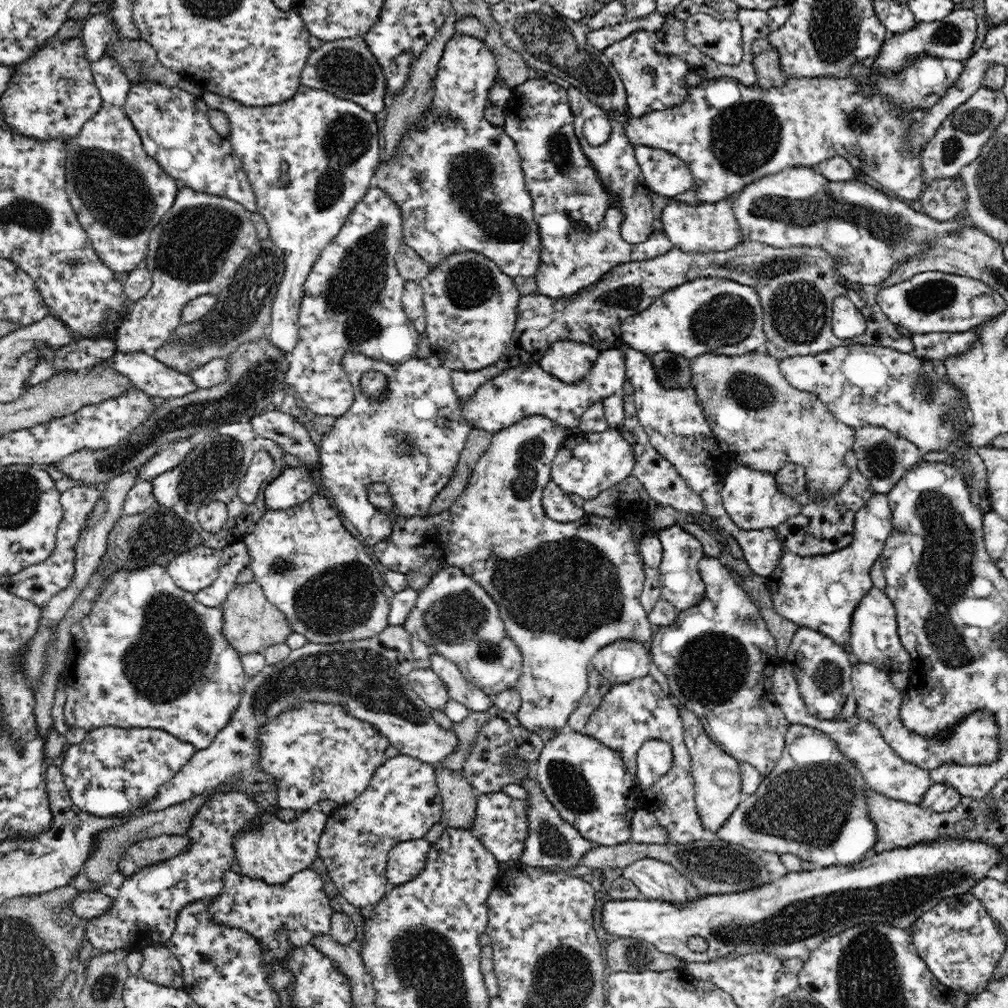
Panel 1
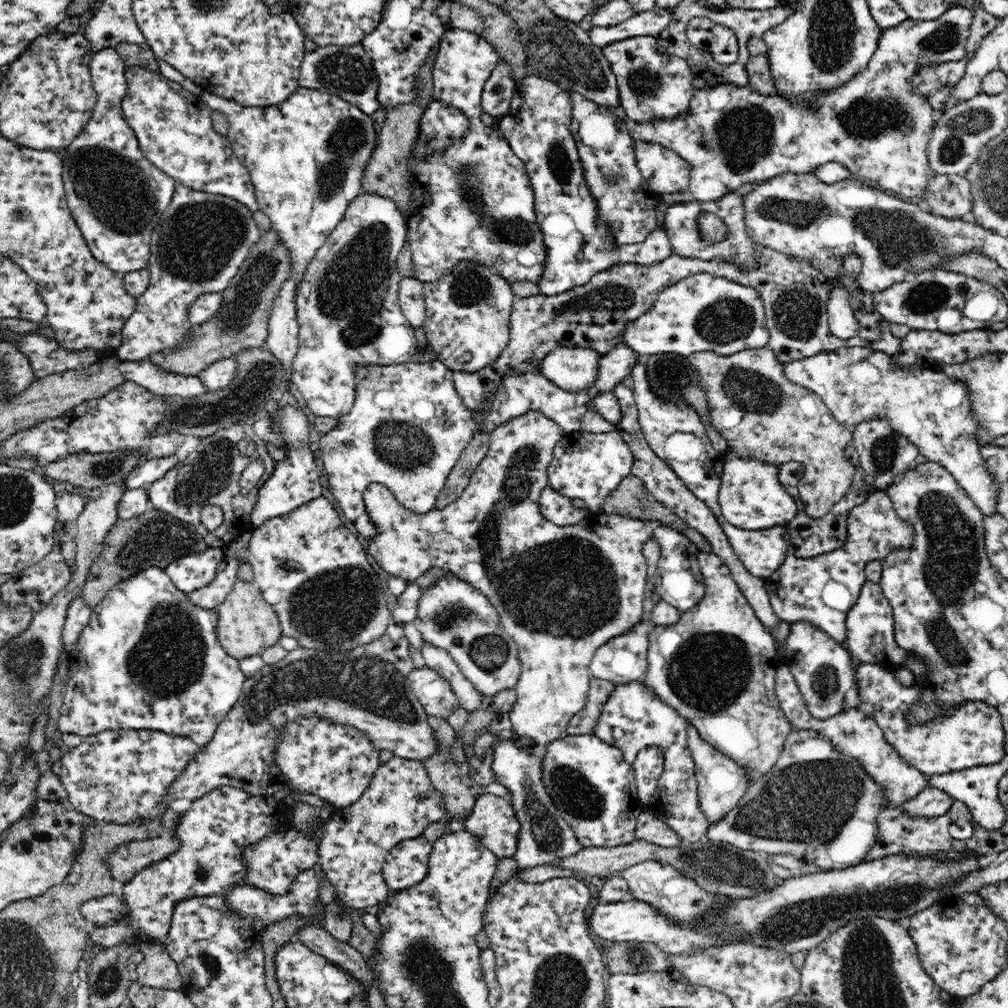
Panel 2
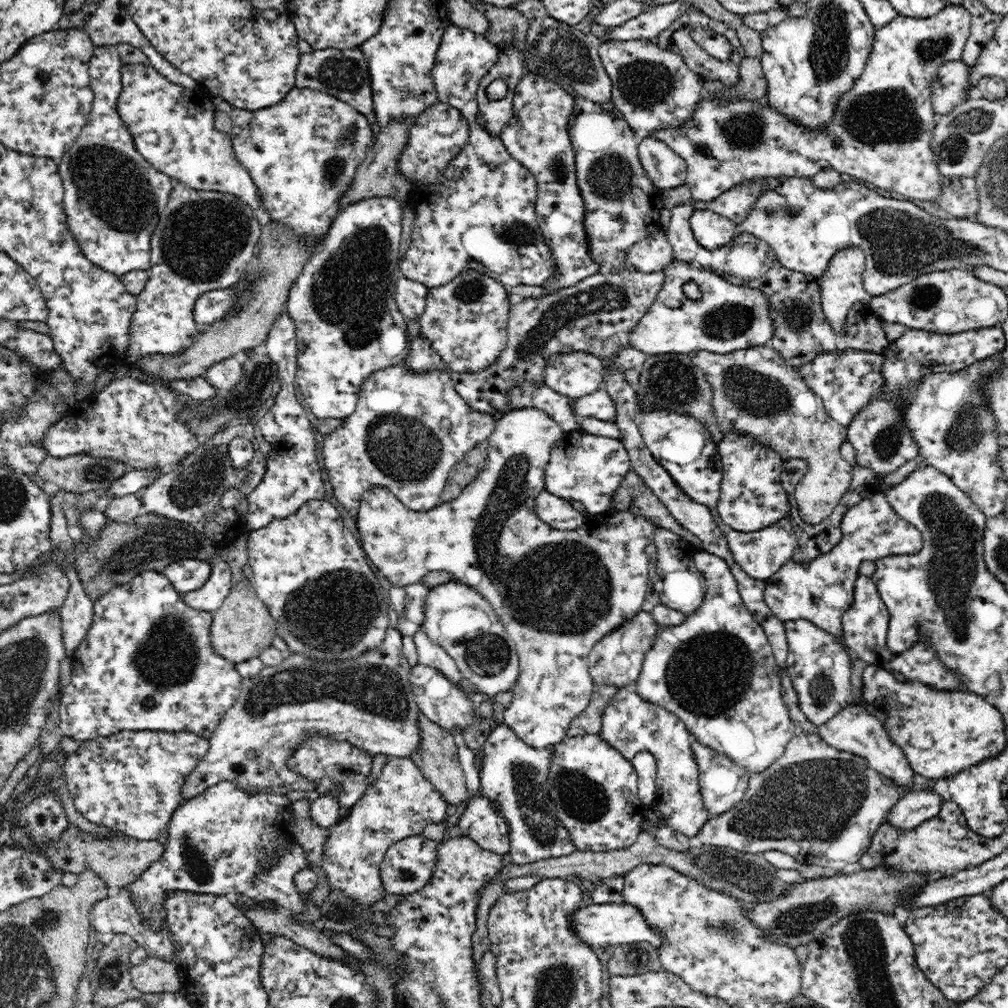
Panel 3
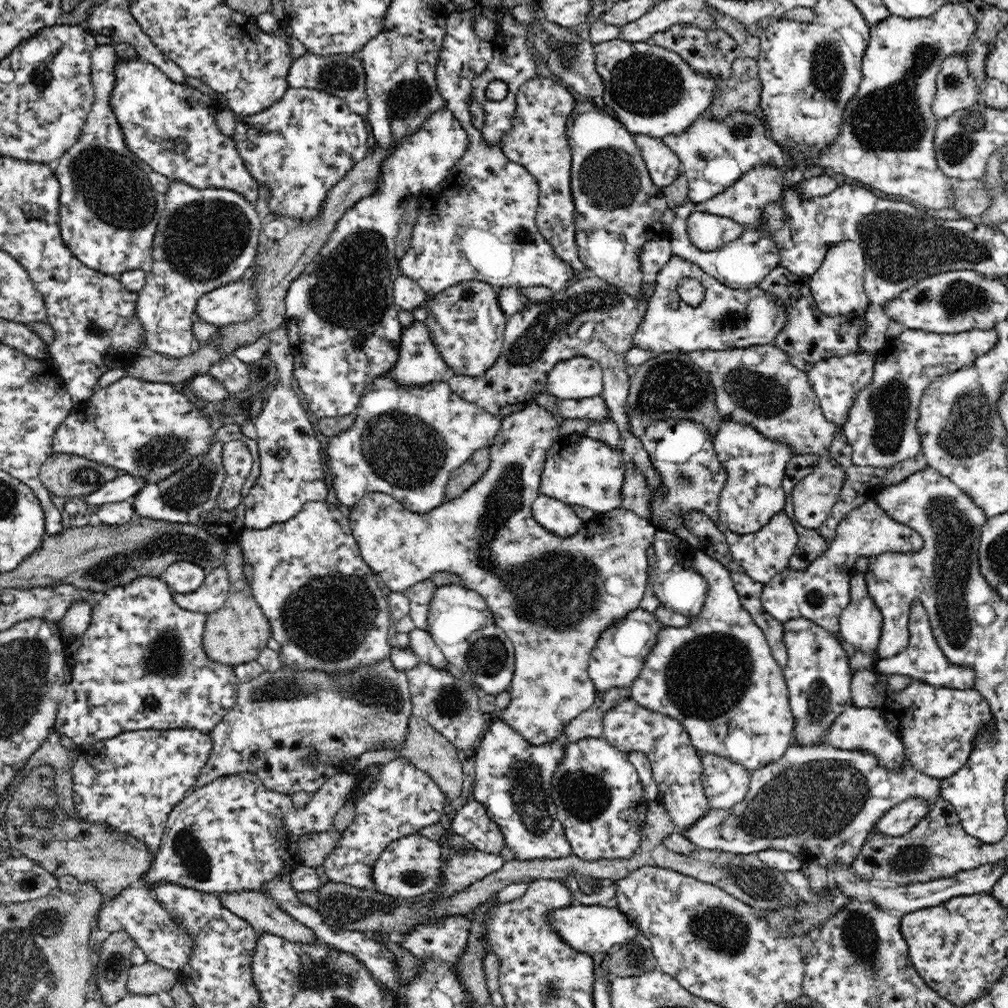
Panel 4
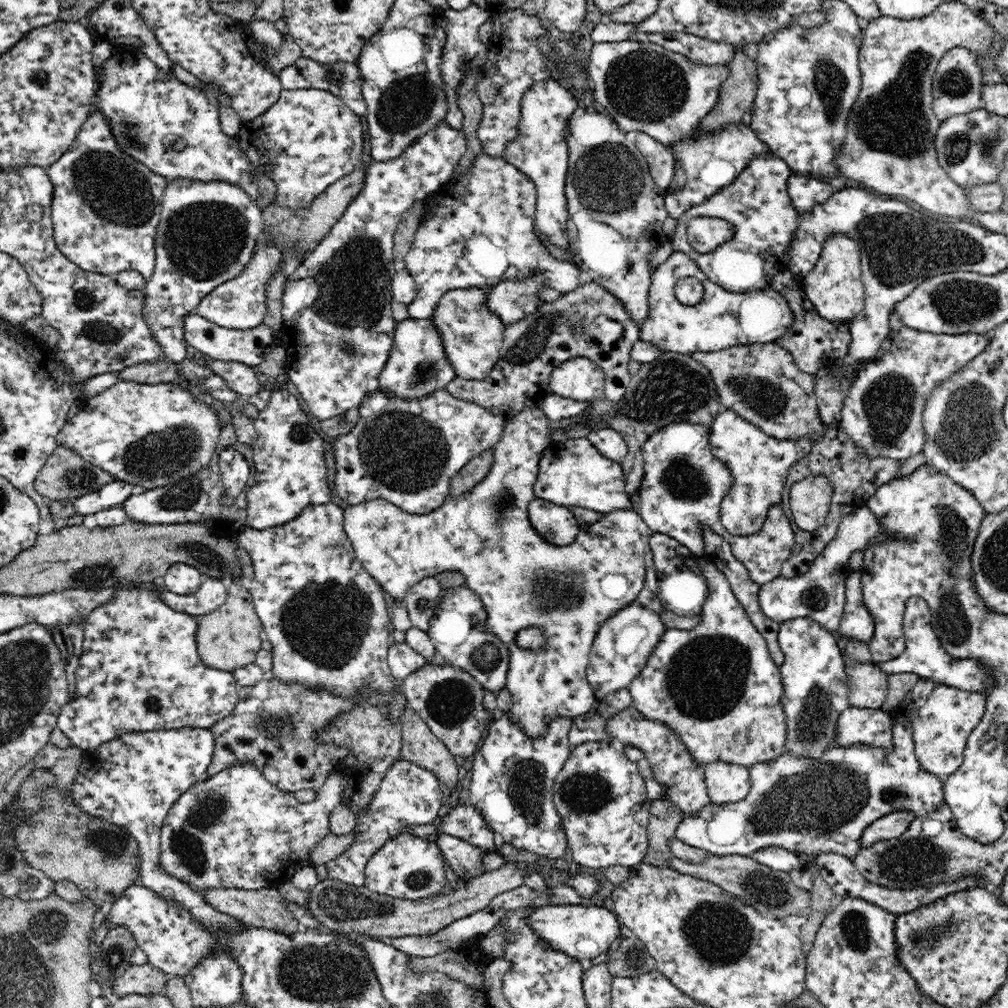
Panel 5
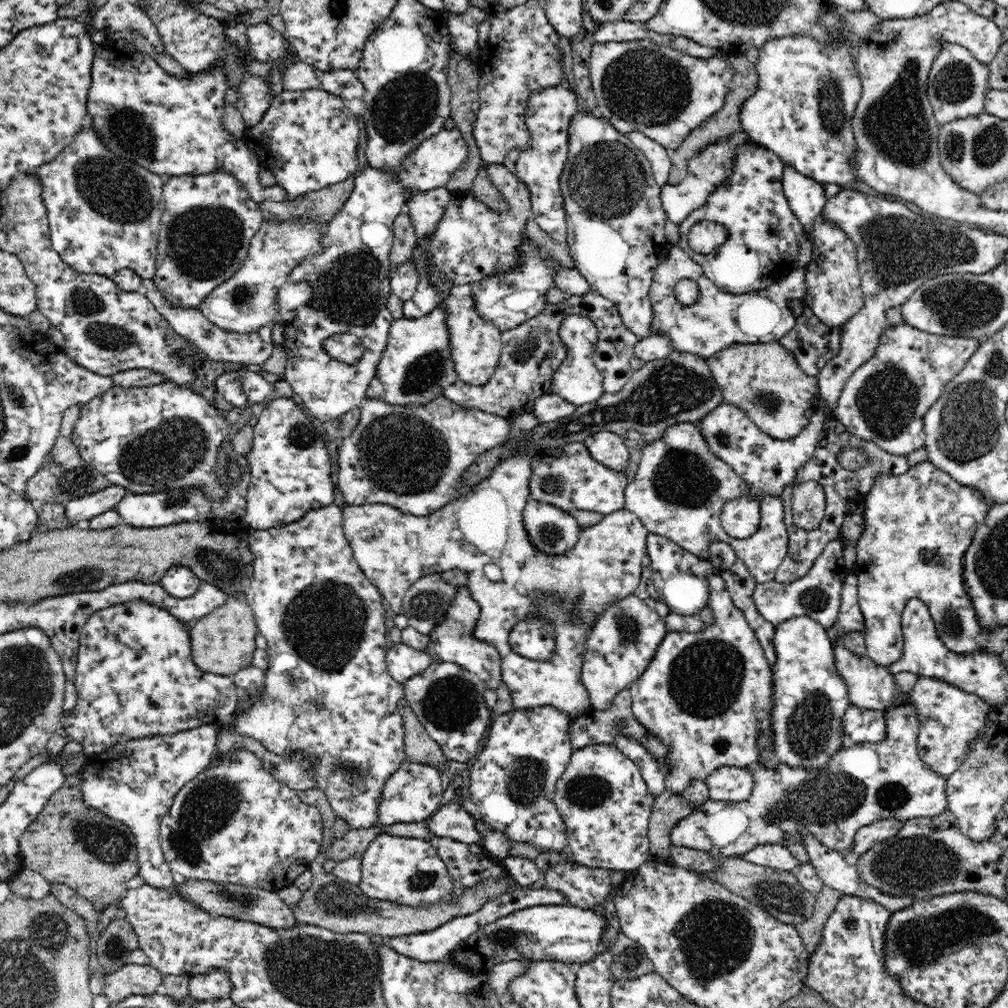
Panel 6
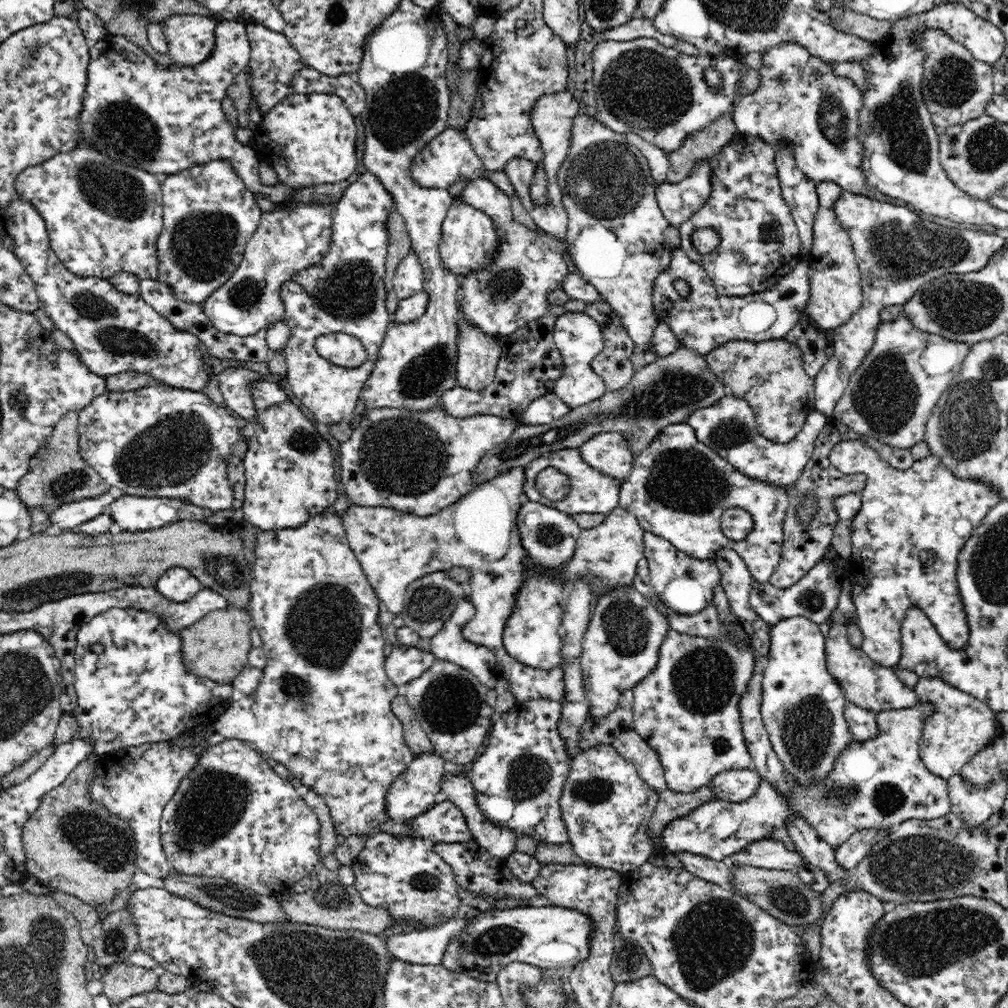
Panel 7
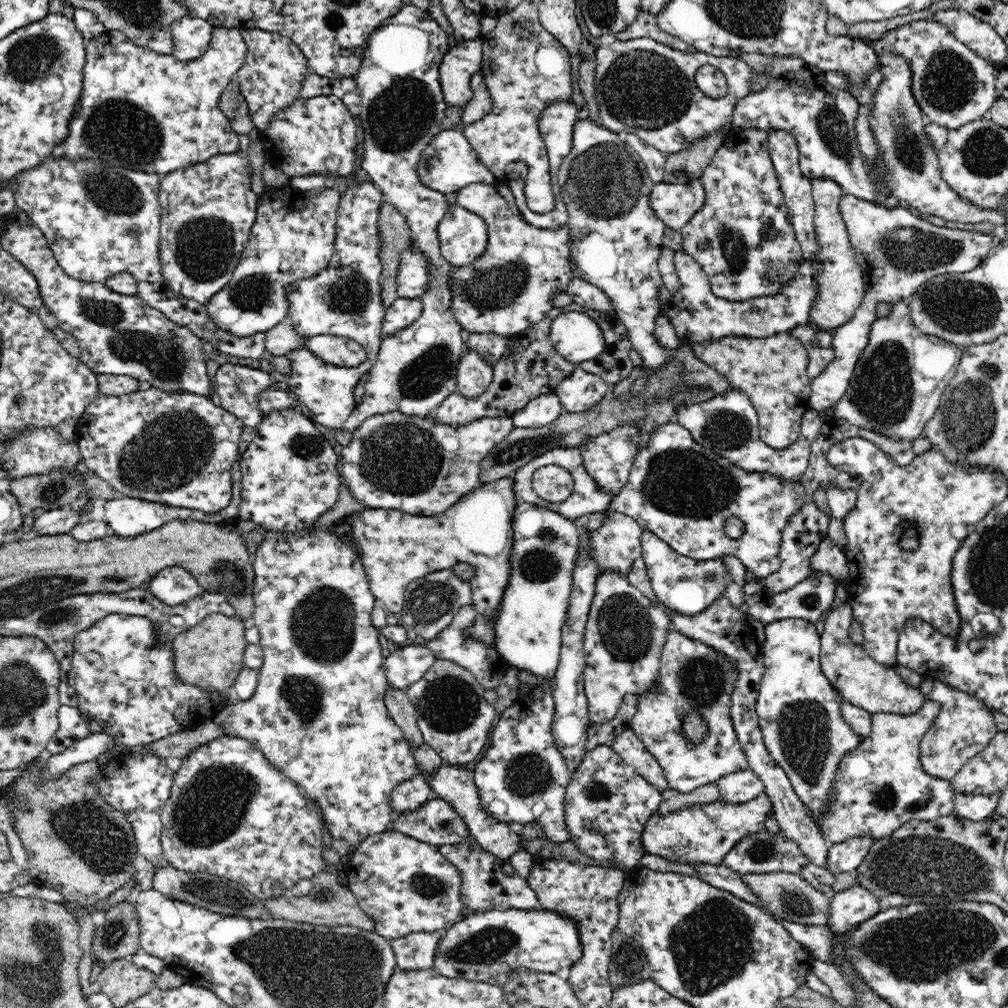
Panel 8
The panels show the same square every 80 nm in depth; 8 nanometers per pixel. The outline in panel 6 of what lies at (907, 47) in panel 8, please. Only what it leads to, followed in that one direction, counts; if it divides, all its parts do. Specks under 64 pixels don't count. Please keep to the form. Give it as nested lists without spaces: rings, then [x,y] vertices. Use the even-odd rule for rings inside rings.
[[[944,42],[942,50],[931,64],[927,80],[927,95],[937,123],[942,126],[984,113],[989,74],[988,65],[976,60],[966,48]]]

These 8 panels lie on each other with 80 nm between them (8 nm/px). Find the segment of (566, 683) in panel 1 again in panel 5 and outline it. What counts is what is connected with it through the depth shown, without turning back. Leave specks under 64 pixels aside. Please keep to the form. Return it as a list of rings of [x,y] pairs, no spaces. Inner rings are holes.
[[[539,407],[525,409],[517,416],[505,422],[504,432],[500,436],[499,444],[496,444],[493,450],[494,461],[489,472],[486,476],[469,491],[458,495],[457,497],[450,498],[442,506],[432,510],[429,514],[414,515],[405,512],[403,508],[384,500],[383,498],[376,498],[376,500],[366,500],[363,503],[348,505],[344,510],[344,531],[348,535],[356,558],[363,564],[364,570],[380,584],[392,596],[393,600],[403,600],[409,588],[412,588],[420,580],[434,577],[435,574],[440,574],[446,571],[458,571],[464,573],[465,585],[473,590],[479,599],[483,602],[484,608],[487,612],[487,632],[491,632],[497,636],[507,647],[510,654],[510,666],[506,677],[505,686],[511,694],[511,706],[506,712],[512,721],[518,723],[522,727],[522,731],[530,737],[540,737],[541,734],[547,729],[548,723],[552,718],[557,716],[565,716],[573,719],[576,716],[586,714],[595,703],[595,694],[593,693],[591,684],[587,679],[587,667],[590,660],[590,651],[592,643],[594,642],[596,633],[599,631],[600,625],[613,614],[616,614],[621,608],[628,606],[631,602],[637,600],[638,593],[642,590],[645,576],[646,566],[644,565],[644,554],[650,551],[649,540],[652,536],[652,531],[648,525],[644,523],[642,517],[631,508],[624,509],[620,512],[612,512],[612,514],[604,515],[598,522],[591,526],[586,526],[578,533],[578,536],[572,544],[564,546],[556,546],[555,544],[548,544],[537,532],[532,529],[532,522],[528,515],[528,505],[535,499],[534,483],[538,474],[540,458],[553,444],[550,441],[550,419],[542,413]],[[528,627],[538,627],[544,629],[544,648],[520,648],[515,643],[516,633]]]

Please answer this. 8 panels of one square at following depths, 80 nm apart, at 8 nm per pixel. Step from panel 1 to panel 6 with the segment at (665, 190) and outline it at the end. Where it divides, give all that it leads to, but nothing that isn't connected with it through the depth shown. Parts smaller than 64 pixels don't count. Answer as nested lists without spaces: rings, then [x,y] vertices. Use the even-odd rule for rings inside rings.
[[[632,131],[629,137],[632,144],[643,152],[643,155],[651,164],[655,182],[661,188],[666,186],[672,168],[669,150],[640,132]]]

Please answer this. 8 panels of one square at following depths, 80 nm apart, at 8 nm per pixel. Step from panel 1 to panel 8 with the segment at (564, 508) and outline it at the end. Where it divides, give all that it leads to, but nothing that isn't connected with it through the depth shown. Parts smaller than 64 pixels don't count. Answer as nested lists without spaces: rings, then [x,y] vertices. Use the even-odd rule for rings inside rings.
[[[517,503],[512,520],[512,548],[508,557],[510,576],[504,589],[497,614],[493,622],[495,648],[510,669],[525,670],[542,678],[553,678],[560,663],[561,632],[566,624],[568,600],[572,592],[572,576],[575,560],[579,554],[581,531],[574,522],[558,513],[532,503]]]

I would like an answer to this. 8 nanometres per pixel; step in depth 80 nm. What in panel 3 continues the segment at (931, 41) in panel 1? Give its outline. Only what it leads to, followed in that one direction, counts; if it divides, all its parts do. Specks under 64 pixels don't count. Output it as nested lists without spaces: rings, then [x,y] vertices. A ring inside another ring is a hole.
[[[951,4],[930,18],[916,19],[898,15],[888,24],[876,29],[874,48],[862,74],[853,82],[852,88],[844,92],[844,96],[837,98],[827,125],[802,125],[764,99],[760,101],[750,97],[728,97],[718,100],[705,92],[693,106],[692,116],[688,120],[677,127],[668,125],[654,129],[646,136],[664,141],[686,161],[685,185],[696,201],[710,202],[732,187],[750,180],[780,176],[812,178],[821,169],[832,168],[845,178],[872,184],[880,190],[896,192],[904,196],[904,200],[916,200],[916,203],[920,202],[927,207],[940,196],[943,187],[943,175],[932,158],[930,147],[936,114],[931,103],[933,96],[929,84],[937,77],[941,64],[958,60],[963,55],[971,20],[971,13],[963,4]]]

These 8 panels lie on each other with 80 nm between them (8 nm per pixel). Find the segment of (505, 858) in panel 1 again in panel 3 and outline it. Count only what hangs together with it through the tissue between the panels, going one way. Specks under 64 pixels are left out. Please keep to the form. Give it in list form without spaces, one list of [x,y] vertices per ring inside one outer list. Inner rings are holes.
[[[473,796],[468,802],[464,812],[458,819],[458,828],[463,836],[471,837],[482,848],[488,849],[497,855],[502,855],[511,850],[510,823],[506,821],[506,815],[502,807],[495,799],[488,796]]]

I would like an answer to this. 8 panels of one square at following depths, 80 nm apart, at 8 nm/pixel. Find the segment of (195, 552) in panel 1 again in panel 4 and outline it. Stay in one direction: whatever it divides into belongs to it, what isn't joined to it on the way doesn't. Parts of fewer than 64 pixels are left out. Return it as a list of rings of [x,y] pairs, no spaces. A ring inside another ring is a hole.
[[[180,561],[170,564],[161,578],[174,593],[188,594],[194,592],[204,582],[206,572],[197,564]]]

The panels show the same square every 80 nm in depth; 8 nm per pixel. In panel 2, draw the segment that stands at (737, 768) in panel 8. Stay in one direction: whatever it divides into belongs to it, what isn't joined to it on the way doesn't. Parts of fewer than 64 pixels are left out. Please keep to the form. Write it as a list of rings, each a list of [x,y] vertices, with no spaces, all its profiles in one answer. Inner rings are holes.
[[[700,552],[697,561],[706,585],[704,596],[696,606],[682,612],[676,624],[652,628],[648,667],[642,681],[692,724],[716,750],[757,774],[770,772],[792,728],[774,690],[775,670],[781,664],[774,638],[756,616],[722,558],[712,552]]]

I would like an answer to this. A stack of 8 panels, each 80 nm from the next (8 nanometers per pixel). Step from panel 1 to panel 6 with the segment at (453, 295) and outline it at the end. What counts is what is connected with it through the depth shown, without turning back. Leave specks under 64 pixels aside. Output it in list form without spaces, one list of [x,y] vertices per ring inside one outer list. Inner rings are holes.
[[[448,294],[444,298],[444,309],[446,309],[446,325],[450,331],[450,353],[458,379],[474,386],[487,384],[492,379],[501,354],[500,328],[496,328],[491,320],[480,318],[471,294],[457,299]]]

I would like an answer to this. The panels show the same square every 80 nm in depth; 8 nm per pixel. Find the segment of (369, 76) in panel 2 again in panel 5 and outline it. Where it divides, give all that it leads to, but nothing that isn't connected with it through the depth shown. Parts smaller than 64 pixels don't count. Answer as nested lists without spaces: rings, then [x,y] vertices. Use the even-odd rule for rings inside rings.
[[[302,57],[297,59],[292,65],[283,68],[279,74],[279,79],[284,90],[302,88],[325,90],[326,92],[331,92],[334,96],[340,97],[348,105],[348,108],[352,109],[352,112],[358,116],[367,113],[367,104],[361,91],[363,78],[357,63],[338,60],[334,63],[320,64],[314,59]]]

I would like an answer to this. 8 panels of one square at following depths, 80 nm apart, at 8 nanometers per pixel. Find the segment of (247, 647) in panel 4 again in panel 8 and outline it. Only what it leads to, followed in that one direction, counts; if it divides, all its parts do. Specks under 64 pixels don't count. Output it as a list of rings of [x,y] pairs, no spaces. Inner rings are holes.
[[[214,612],[200,621],[200,624],[176,635],[172,642],[176,676],[202,690],[227,691],[245,667],[243,652],[248,641],[244,639],[244,631],[244,622],[239,617],[230,618]]]

